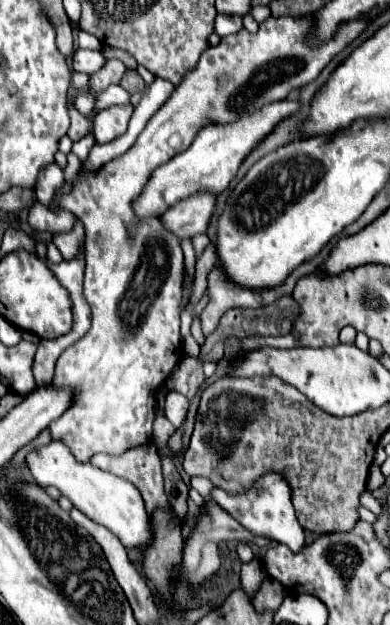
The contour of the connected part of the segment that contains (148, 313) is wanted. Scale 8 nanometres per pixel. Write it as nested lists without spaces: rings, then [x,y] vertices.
[[[268,17],[259,24],[258,33],[246,33],[246,29],[242,29],[230,37],[224,37],[216,47],[208,47],[202,53],[196,69],[184,77],[170,99],[150,117],[136,143],[124,155],[106,163],[100,173],[86,181],[86,185],[78,185],[70,197],[62,197],[62,207],[76,213],[76,217],[84,223],[84,299],[92,311],[92,325],[88,333],[66,347],[56,361],[52,387],[70,389],[72,405],[62,417],[50,423],[50,435],[54,441],[66,443],[66,447],[76,455],[78,463],[90,461],[96,453],[122,453],[124,449],[150,441],[156,389],[164,383],[182,357],[180,299],[184,263],[180,241],[162,229],[160,219],[136,219],[132,213],[132,199],[138,195],[138,191],[142,191],[152,169],[164,165],[174,155],[190,147],[202,125],[210,121],[234,121],[244,111],[254,111],[266,103],[286,99],[292,91],[314,81],[330,63],[330,59],[362,33],[366,23],[368,21],[350,21],[342,25],[332,41],[318,49],[310,49],[304,43],[304,37],[310,33],[308,17]]]

